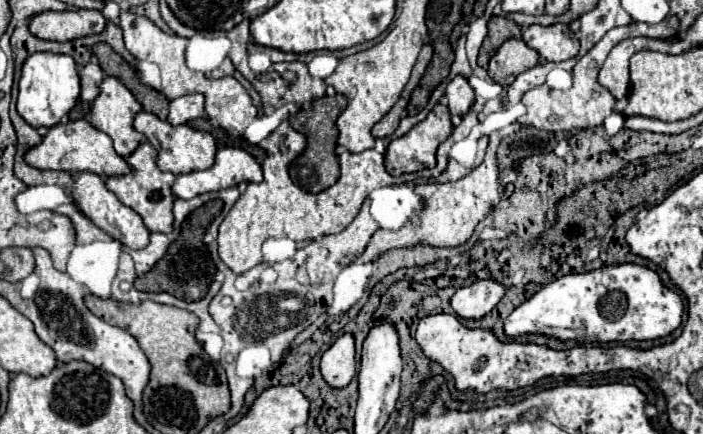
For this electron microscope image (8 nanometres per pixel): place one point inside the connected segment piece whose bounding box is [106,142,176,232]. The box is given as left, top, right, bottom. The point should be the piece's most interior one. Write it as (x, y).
(146, 190)

